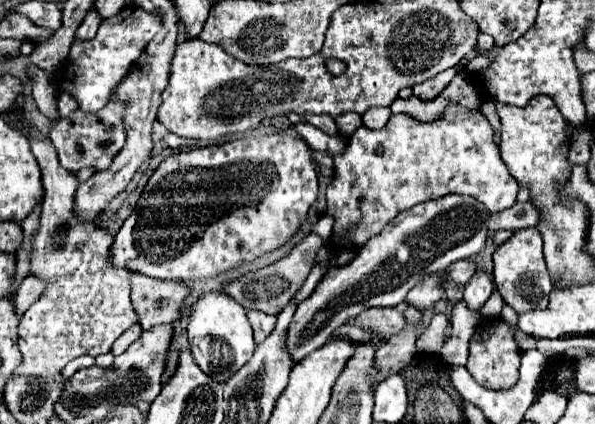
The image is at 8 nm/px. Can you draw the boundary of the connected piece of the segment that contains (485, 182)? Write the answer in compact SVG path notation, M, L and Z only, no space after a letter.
M449 107L445 115L433 123L417 123L409 115L391 115L387 125L379 131L359 127L347 141L345 153L335 155L335 179L327 187L327 213L335 217L335 229L347 231L347 239L335 243L339 251L357 253L369 235L377 235L397 213L411 209L417 203L441 199L447 193L467 193L487 207L489 213L499 213L515 203L519 185L509 173L495 143L495 131L481 111L463 111L463 107Z

